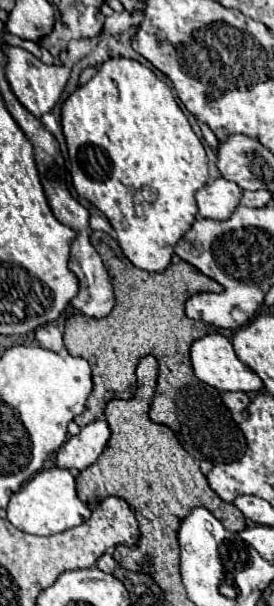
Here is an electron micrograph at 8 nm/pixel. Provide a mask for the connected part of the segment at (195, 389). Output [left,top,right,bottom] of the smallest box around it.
[66,243,246,465]

